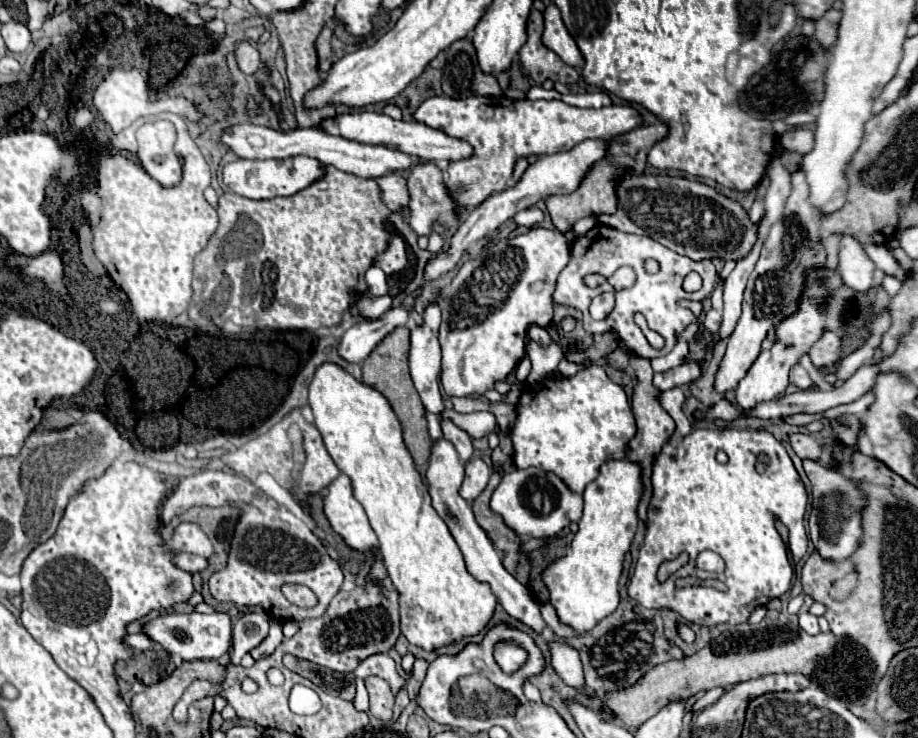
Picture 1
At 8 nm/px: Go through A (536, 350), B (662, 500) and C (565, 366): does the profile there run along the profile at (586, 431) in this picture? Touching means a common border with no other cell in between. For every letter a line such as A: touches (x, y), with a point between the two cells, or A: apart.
A: touches (538, 380)
B: apart
C: touches (570, 376)

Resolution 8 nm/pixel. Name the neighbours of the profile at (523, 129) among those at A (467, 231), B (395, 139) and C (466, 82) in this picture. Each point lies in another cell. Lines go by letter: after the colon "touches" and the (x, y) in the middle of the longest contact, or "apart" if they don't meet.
A: touches (575, 145)
B: touches (451, 136)
C: touches (472, 96)

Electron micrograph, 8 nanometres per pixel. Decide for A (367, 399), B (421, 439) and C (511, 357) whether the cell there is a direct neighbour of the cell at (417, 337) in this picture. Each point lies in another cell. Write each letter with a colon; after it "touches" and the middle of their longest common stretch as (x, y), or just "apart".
A: apart
B: touches (410, 374)
C: touches (440, 350)

